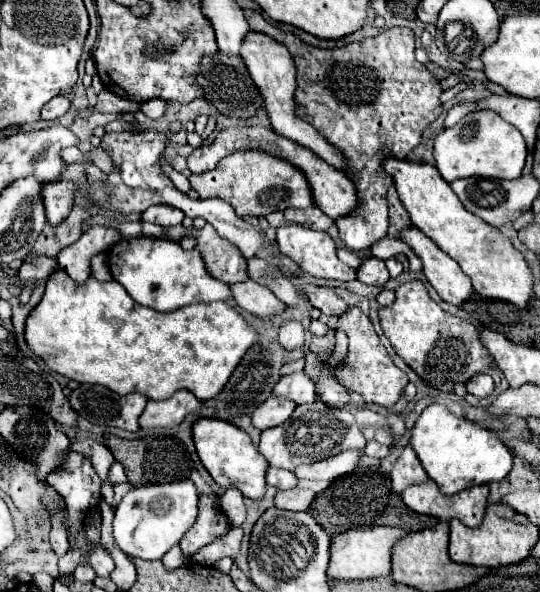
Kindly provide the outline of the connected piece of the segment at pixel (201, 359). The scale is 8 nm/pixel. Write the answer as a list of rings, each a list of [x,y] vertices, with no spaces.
[[[57,270],[57,272],[53,272],[53,276],[49,276],[47,288],[45,288],[45,294],[43,294],[41,302],[31,310],[31,314],[29,314],[27,320],[25,320],[25,342],[27,342],[29,350],[31,350],[35,356],[43,358],[45,364],[47,364],[53,372],[57,372],[57,374],[61,374],[61,376],[65,376],[65,378],[69,378],[69,380],[75,380],[75,382],[101,384],[101,386],[105,386],[105,388],[109,388],[111,392],[117,392],[117,394],[131,394],[131,392],[135,390],[135,392],[141,392],[143,396],[147,396],[149,400],[167,400],[173,392],[185,388],[185,390],[193,392],[199,400],[209,400],[209,398],[217,396],[217,392],[221,392],[221,388],[223,388],[225,382],[229,380],[231,372],[235,370],[235,366],[239,364],[239,360],[243,358],[243,354],[257,342],[257,332],[255,332],[253,326],[249,326],[249,324],[243,320],[243,316],[241,316],[239,312],[235,312],[235,310],[233,310],[229,304],[225,304],[225,302],[209,302],[209,304],[203,304],[203,302],[201,302],[201,304],[183,306],[183,308],[179,308],[179,310],[175,310],[175,312],[171,312],[171,314],[161,314],[161,312],[155,312],[155,310],[151,310],[151,308],[145,308],[145,306],[137,304],[137,302],[125,292],[125,288],[121,288],[121,284],[117,284],[115,280],[99,282],[99,280],[95,280],[95,278],[89,278],[89,280],[85,280],[85,284],[77,284],[77,282],[73,282],[73,280],[69,278],[69,274],[67,274],[65,270]]]

